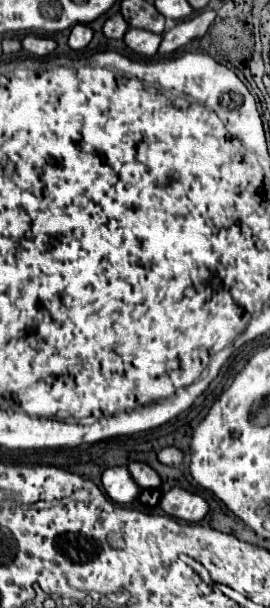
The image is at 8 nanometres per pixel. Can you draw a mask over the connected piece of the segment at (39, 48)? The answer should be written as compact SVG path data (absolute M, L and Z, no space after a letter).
M30 34L22 40L22 48L34 56L46 56L50 52L54 52L56 48L56 42L50 38L50 36L36 36L36 34Z

